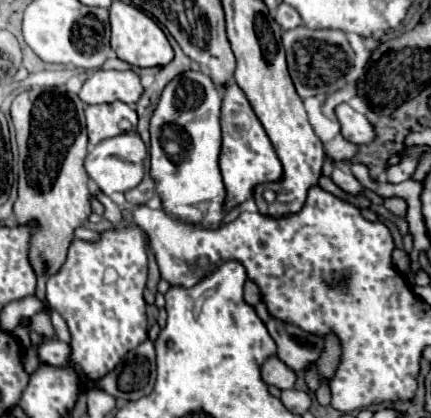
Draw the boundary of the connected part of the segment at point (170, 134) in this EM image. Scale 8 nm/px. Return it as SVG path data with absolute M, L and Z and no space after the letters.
M185 72L173 78L151 116L151 178L163 210L185 224L223 224L227 188L219 170L221 96L203 72Z

